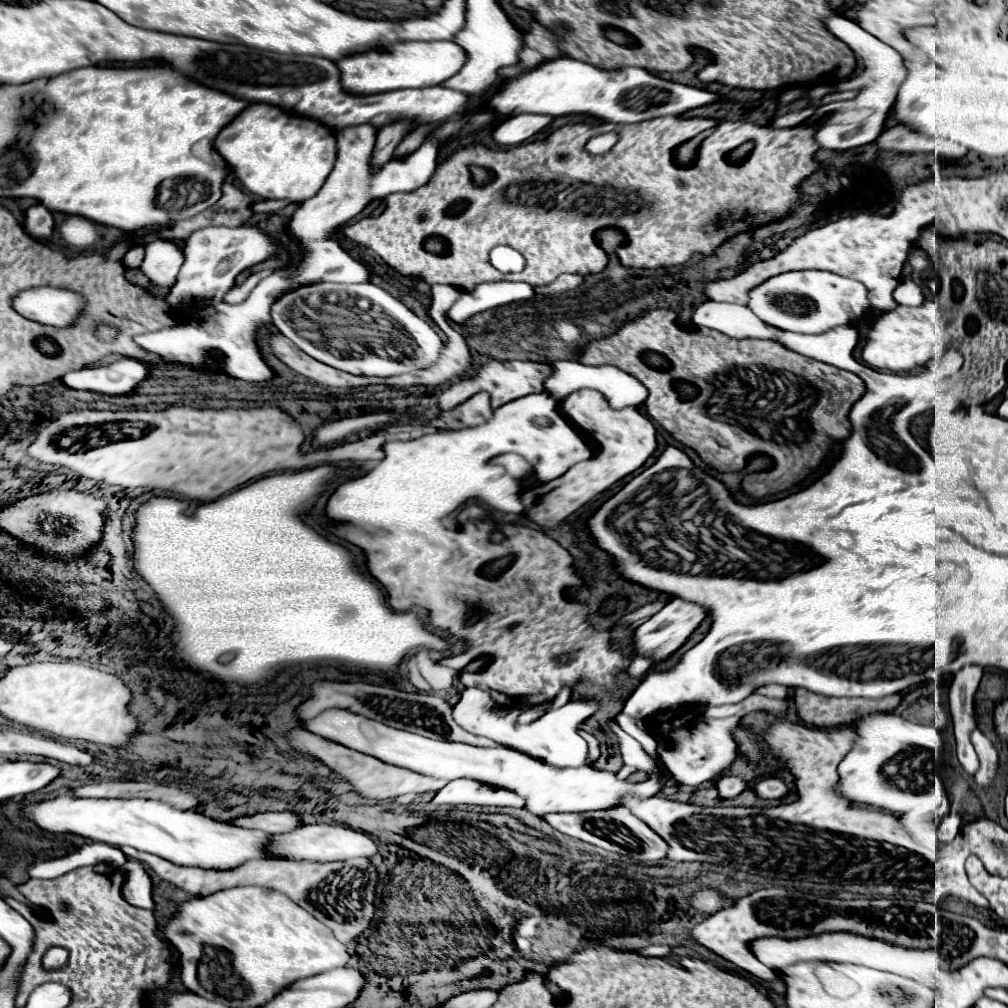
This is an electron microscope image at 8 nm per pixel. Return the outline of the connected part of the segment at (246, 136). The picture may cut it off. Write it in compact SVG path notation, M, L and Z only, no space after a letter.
M249 104L215 138L215 150L227 160L241 184L261 198L301 202L319 192L335 162L335 136L317 120L293 116L271 104Z

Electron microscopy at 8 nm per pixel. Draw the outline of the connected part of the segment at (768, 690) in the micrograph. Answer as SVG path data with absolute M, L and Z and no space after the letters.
M769 684L769 686L765 686L765 688L759 688L759 694L763 694L763 696L771 696L771 698L781 698L781 700L785 700L785 698L789 698L789 688L785 688L785 686L777 686L777 684Z

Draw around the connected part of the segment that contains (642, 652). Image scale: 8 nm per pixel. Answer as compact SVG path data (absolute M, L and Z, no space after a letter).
M681 598L669 600L655 616L651 616L641 626L637 626L637 630L633 634L635 654L639 654L643 658L649 658L653 664L659 664L659 662L671 658L693 636L693 632L701 626L701 622L705 618L707 618L707 612L699 604L685 602Z

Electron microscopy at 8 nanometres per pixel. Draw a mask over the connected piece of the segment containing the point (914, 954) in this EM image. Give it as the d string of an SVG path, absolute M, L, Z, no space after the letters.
M831 932L823 936L809 936L807 940L775 940L763 938L751 942L751 952L769 966L771 970L783 970L787 964L801 960L821 960L821 962L851 962L863 964L877 970L895 972L913 980L919 980L935 988L935 970L941 970L939 952L933 948L899 948L899 944L883 944L883 940L867 940L867 936L855 936L849 932Z

